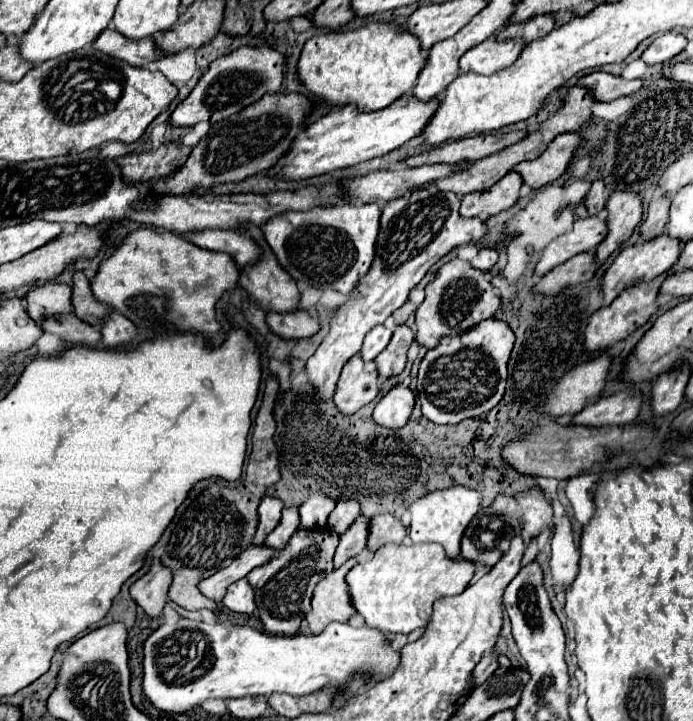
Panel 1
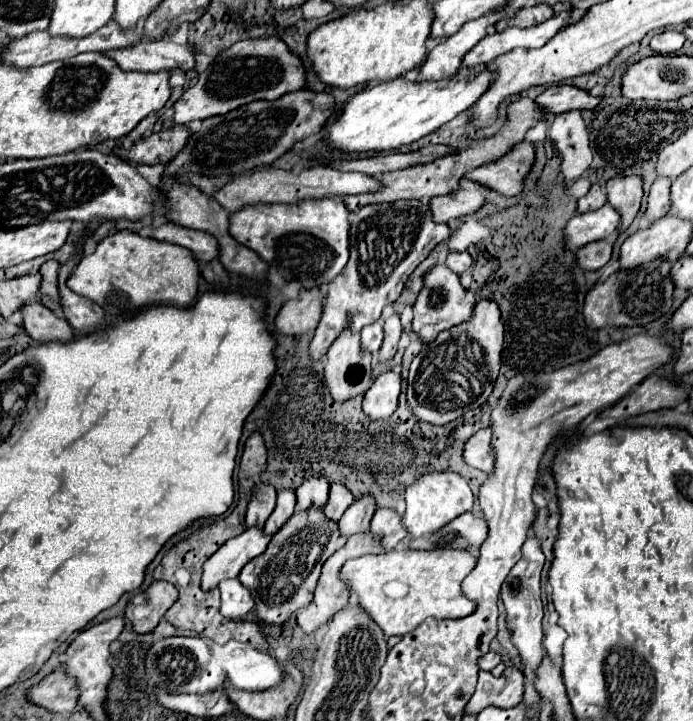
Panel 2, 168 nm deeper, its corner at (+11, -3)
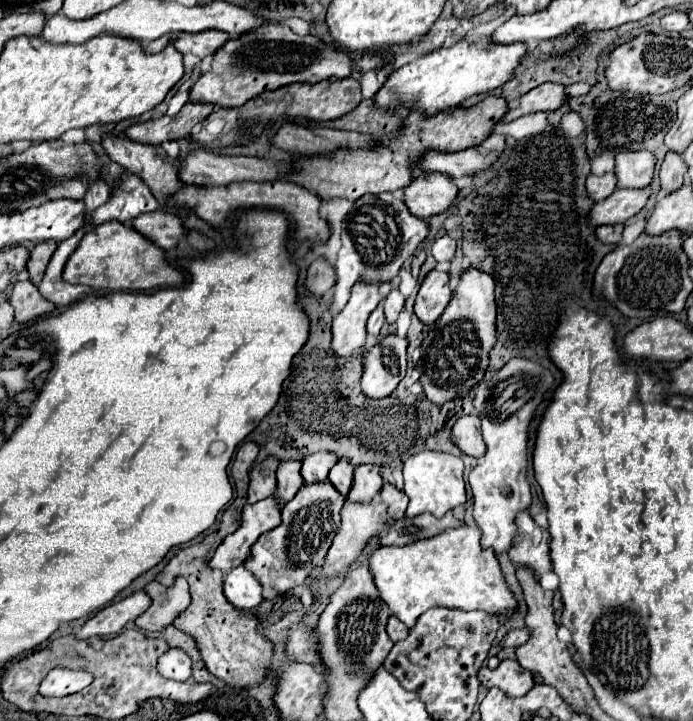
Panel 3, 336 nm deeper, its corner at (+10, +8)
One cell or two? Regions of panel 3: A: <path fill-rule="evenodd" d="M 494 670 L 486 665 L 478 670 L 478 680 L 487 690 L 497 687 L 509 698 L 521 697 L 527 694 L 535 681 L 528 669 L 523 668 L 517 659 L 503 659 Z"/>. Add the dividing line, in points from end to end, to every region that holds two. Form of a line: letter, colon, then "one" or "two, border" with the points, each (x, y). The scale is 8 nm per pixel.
A: one

